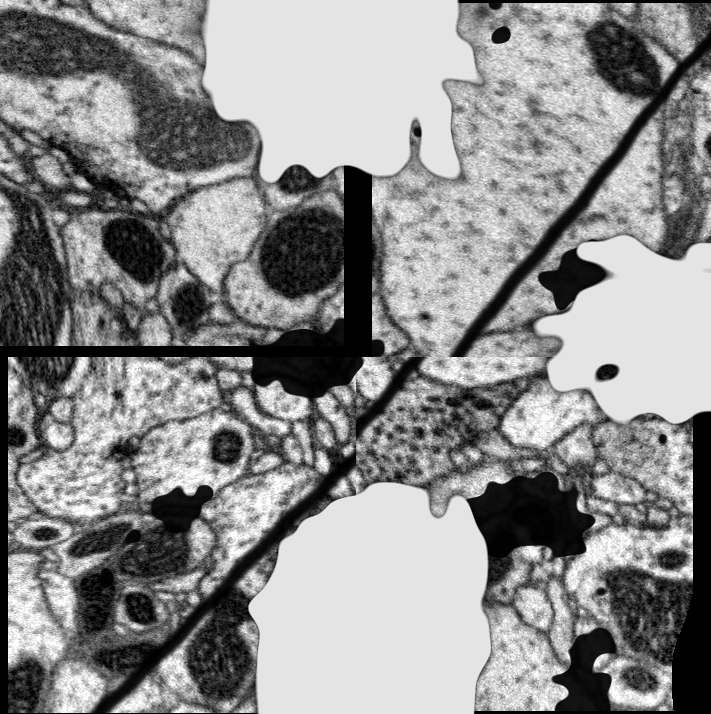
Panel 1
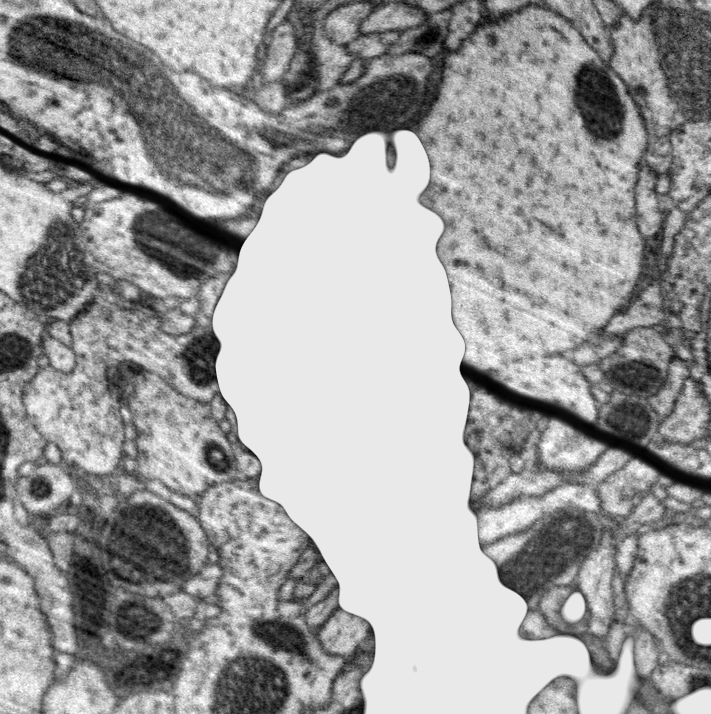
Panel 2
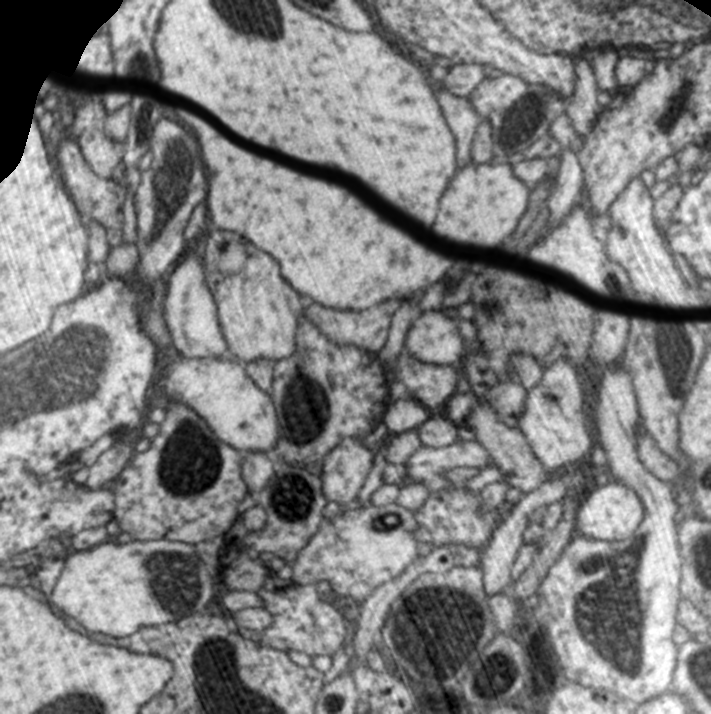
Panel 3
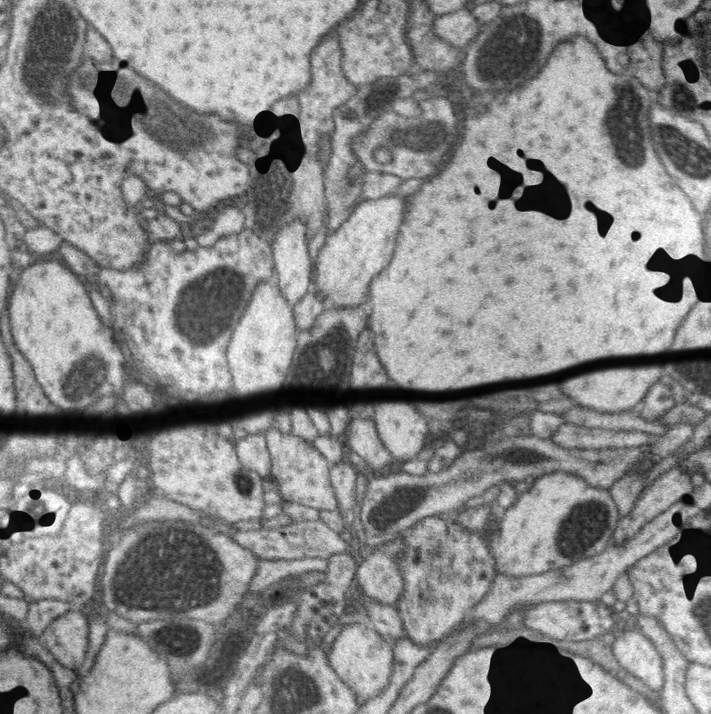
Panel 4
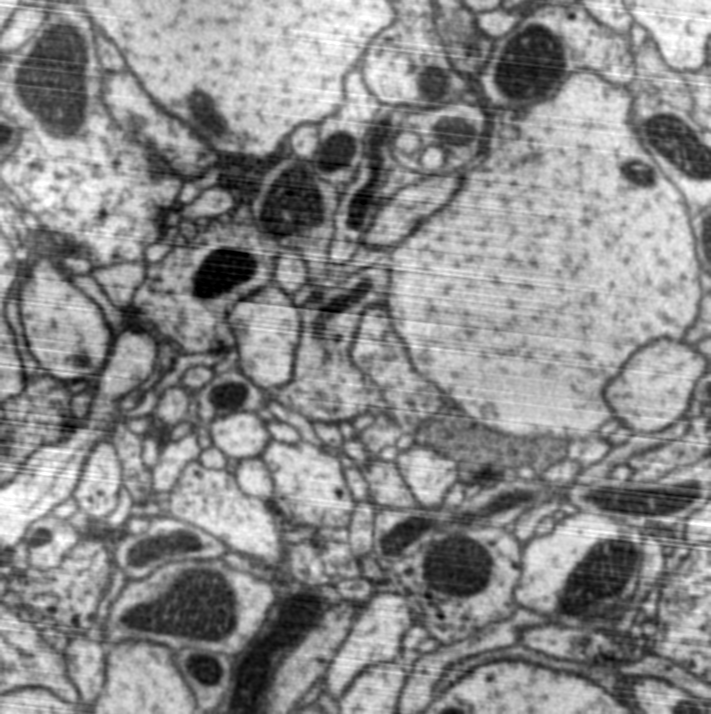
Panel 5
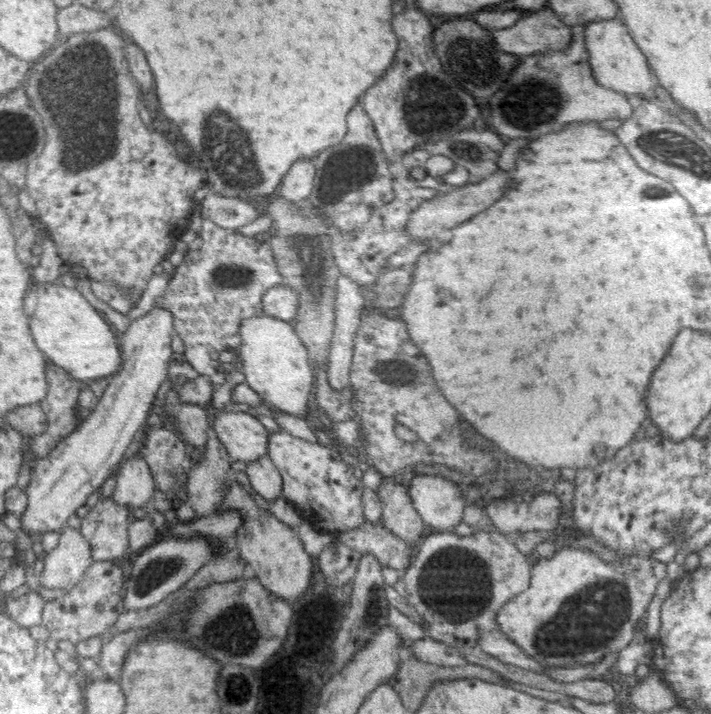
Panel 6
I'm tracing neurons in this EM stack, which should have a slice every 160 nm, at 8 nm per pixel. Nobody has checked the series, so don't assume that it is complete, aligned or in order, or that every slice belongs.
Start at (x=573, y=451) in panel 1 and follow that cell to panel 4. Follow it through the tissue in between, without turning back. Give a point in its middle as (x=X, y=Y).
(x=673, y=487)

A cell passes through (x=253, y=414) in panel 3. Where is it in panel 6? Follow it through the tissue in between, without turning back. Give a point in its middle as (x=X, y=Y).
(x=275, y=361)

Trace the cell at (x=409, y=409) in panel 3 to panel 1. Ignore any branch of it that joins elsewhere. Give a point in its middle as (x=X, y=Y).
(x=327, y=405)

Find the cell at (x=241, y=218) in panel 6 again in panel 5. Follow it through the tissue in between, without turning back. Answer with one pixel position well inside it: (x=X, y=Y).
(x=212, y=203)

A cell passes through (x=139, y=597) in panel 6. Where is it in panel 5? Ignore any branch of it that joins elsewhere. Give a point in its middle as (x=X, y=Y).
(x=167, y=540)

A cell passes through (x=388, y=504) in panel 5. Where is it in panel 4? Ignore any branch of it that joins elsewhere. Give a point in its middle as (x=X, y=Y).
(x=364, y=439)

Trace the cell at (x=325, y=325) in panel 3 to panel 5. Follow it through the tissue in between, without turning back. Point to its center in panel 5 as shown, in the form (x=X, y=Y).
(x=410, y=399)

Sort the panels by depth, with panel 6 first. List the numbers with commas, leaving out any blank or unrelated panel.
6, 5, 4, 3, 2, 1

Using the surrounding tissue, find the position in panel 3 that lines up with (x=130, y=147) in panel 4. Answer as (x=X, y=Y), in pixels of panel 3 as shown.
(x=50, y=425)

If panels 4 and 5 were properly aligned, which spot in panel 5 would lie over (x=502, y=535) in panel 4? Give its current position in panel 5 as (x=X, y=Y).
(x=518, y=552)

